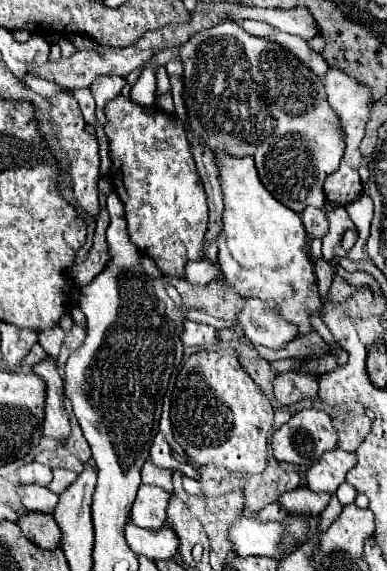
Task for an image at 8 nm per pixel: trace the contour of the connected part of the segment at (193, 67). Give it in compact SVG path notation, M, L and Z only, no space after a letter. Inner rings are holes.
M227 19L211 29L195 33L181 47L157 53L149 63L145 63L145 71L131 88L130 97L134 103L142 107L154 105L157 90L155 69L175 58L183 61L185 65L183 99L193 133L201 135L205 143L211 147L211 151L227 151L235 157L255 157L263 185L277 197L277 201L281 201L295 213L301 213L309 205L321 209L325 205L323 181L339 167L345 151L345 137L339 125L339 117L327 103L323 79L317 77L295 55L291 55L277 43L249 35L235 21Z

